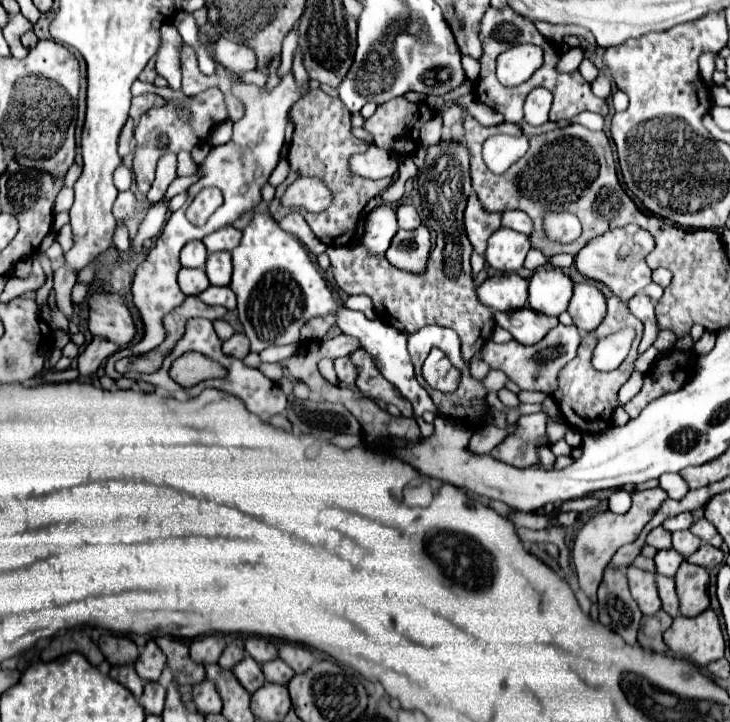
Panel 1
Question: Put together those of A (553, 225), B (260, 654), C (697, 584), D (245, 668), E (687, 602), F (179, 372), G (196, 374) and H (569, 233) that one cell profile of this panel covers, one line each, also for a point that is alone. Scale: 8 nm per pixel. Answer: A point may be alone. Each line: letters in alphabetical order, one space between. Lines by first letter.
A H
B
C E
D
F G

